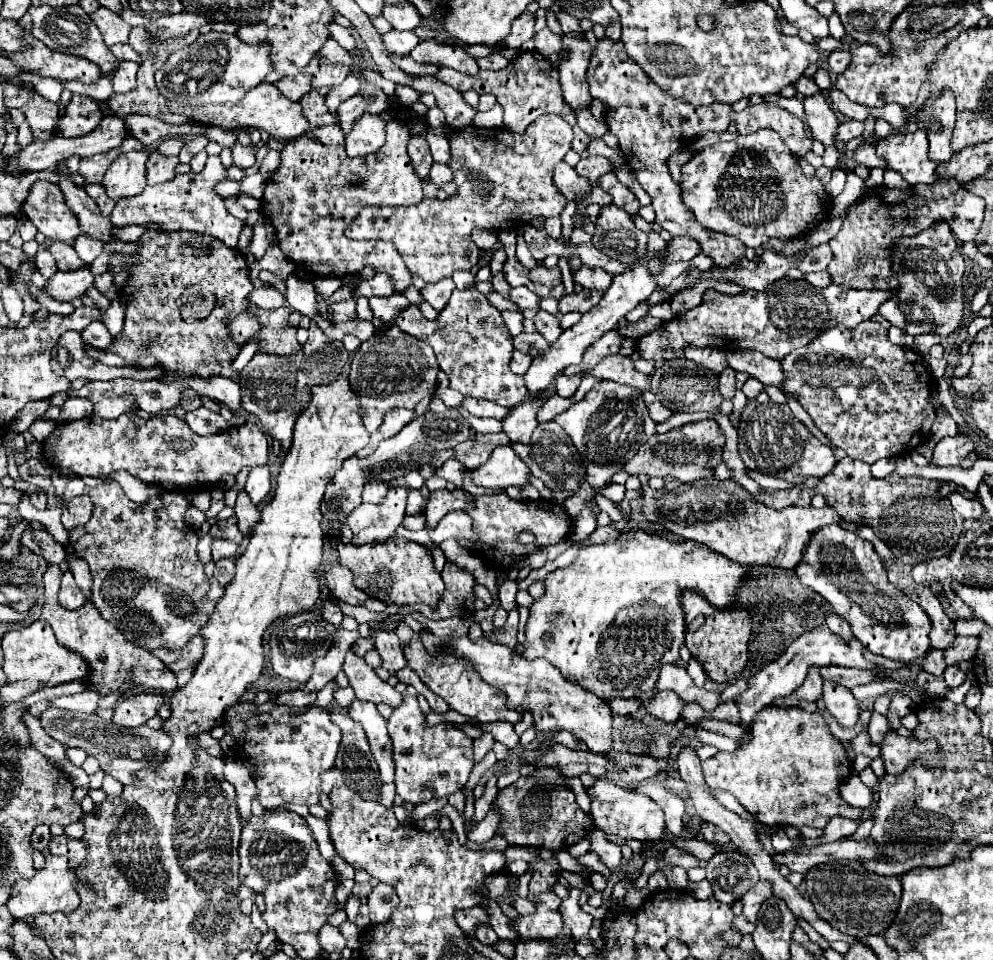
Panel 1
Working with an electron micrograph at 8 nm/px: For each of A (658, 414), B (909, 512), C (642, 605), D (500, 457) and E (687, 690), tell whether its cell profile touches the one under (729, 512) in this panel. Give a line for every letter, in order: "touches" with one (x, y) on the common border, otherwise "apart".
A: apart
B: touches (776, 507)
C: touches (722, 553)
D: apart
E: apart

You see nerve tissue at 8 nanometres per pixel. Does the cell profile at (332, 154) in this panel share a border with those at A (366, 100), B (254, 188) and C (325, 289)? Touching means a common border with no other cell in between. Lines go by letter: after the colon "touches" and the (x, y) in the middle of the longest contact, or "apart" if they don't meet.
A: touches (341, 129)
B: touches (263, 190)
C: touches (328, 276)

